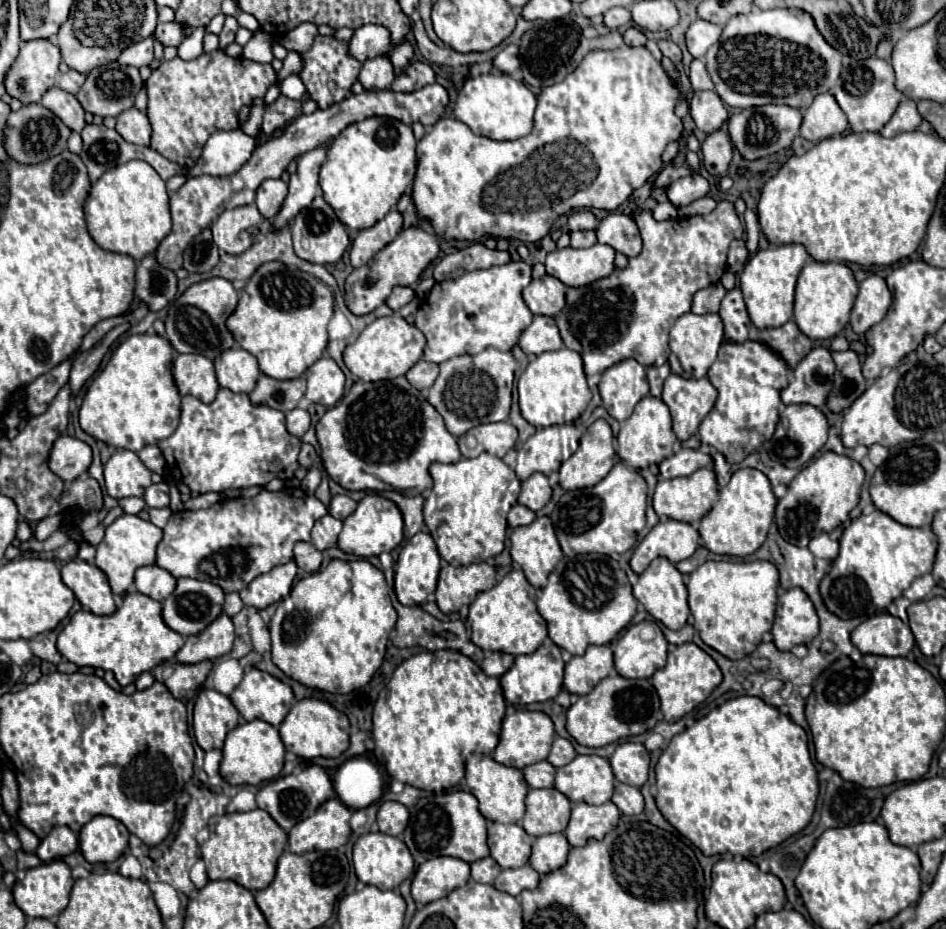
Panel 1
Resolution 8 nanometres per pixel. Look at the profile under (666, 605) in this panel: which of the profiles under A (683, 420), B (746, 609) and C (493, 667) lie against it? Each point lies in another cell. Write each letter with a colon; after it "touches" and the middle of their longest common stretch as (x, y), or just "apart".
A: apart
B: touches (687, 600)
C: apart

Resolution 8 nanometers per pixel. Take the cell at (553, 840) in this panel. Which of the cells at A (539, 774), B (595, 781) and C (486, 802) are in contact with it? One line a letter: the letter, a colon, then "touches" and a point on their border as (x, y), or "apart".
A: apart
B: apart
C: apart

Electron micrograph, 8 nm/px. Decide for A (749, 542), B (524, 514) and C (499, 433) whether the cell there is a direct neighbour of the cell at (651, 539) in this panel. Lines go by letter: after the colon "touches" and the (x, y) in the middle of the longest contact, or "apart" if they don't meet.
A: touches (699, 535)
B: apart
C: apart

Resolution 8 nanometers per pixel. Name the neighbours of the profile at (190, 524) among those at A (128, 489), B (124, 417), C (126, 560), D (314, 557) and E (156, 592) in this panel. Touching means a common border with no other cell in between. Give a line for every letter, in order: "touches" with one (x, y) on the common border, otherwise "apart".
A: apart
B: apart
C: touches (157, 545)
D: touches (296, 544)
E: touches (166, 570)

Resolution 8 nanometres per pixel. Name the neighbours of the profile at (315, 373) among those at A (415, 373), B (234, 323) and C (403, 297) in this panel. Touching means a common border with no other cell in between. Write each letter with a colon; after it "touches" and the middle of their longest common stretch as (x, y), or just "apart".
A: apart
B: touches (313, 364)
C: apart

